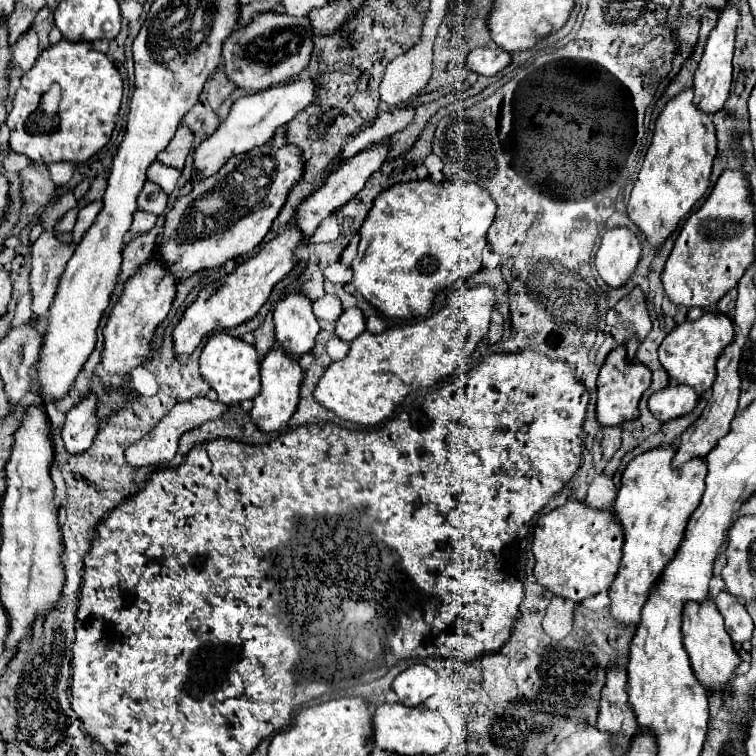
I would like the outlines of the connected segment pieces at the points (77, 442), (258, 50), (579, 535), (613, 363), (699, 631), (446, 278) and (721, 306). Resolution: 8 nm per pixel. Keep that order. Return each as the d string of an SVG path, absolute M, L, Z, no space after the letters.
M86 394L68 414L64 424L64 444L70 452L84 452L92 446L94 436L102 428L102 420L96 416L96 396Z
M264 12L254 16L250 26L238 28L226 38L222 58L228 78L238 88L260 92L296 78L308 66L312 50L314 50L314 34L308 16L296 18L288 14Z
M566 502L538 518L532 540L532 552L536 558L534 578L554 596L578 604L608 590L620 568L622 544L620 524L612 512L592 510L582 502Z
M618 346L608 354L600 378L598 378L598 402L596 402L596 420L600 426L622 426L622 422L638 418L638 402L644 390L650 386L650 370L640 362L628 362L624 346Z
M712 596L702 602L686 602L682 610L682 636L684 648L690 656L690 664L694 668L696 678L706 690L726 690L734 668L740 664L740 656L734 650L734 644L724 628L724 618L718 612Z
M420 180L396 184L390 190L380 192L359 230L358 253L351 264L356 290L390 318L412 320L426 316L436 292L482 268L482 248L486 246L486 232L494 220L494 212L496 204L476 182L452 180L434 184L430 180Z
M730 290L730 292L716 304L716 308L718 308L718 312L722 312L722 314L730 314L730 312L734 310L734 302L736 302L736 290Z

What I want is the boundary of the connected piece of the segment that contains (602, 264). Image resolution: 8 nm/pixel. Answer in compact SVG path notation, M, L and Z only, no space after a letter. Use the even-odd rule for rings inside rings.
M612 228L604 232L594 266L610 288L620 288L634 274L640 260L640 240L628 228Z

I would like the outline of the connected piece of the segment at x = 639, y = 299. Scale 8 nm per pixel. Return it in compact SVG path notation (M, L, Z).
M634 288L614 308L610 308L606 314L606 324L612 328L610 334L618 344L626 344L630 340L642 342L650 332L650 318L642 290Z

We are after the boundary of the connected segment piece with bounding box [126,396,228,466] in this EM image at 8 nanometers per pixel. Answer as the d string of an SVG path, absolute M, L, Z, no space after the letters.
M196 396L196 398L190 398L190 400L186 400L186 402L176 404L176 406L160 420L160 424L158 424L156 428L152 428L142 440L138 440L134 446L130 446L130 448L126 450L128 462L134 464L134 466L144 466L144 464L158 464L158 462L168 462L168 460L172 460L174 454L176 454L176 450L178 450L178 438L180 438L184 432L188 432L188 430L192 430L192 428L196 428L196 426L200 426L200 424L204 424L204 422L208 422L208 420L218 418L218 416L220 416L222 412L226 412L226 410L228 410L226 404L222 404L222 402L218 402L218 400L208 400L208 398L204 398L204 396L200 396L200 398Z

